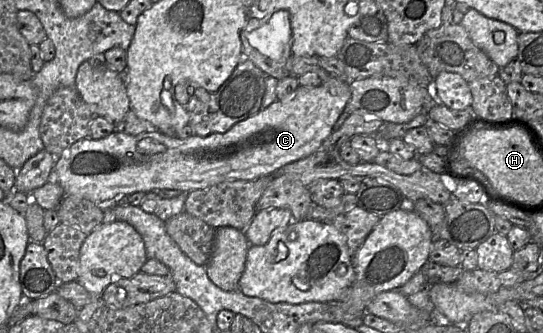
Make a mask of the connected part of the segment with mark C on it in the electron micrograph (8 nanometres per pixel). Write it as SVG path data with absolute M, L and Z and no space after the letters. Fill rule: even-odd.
M336 77L318 87L299 86L291 95L277 99L251 117L237 122L224 133L188 138L170 136L159 130L140 135L114 131L99 140L83 138L57 157L48 182L58 183L66 195L90 200L103 210L116 206L117 200L135 192L171 189L189 192L232 180L254 180L275 174L281 167L314 153L333 132L333 127L351 98L350 84Z

